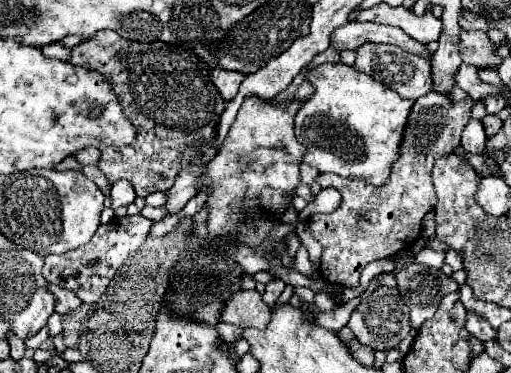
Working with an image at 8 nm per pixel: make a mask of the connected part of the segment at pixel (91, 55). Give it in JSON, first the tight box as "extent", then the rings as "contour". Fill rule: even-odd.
{"extent":[66,30,226,198],"contour":[[[102,30],[94,38],[74,46],[66,62],[82,64],[104,76],[112,92],[118,96],[124,116],[136,128],[134,146],[122,146],[118,150],[112,146],[100,148],[102,156],[96,166],[106,174],[110,184],[128,180],[136,194],[144,198],[152,192],[166,192],[172,188],[178,172],[172,168],[174,164],[180,166],[196,160],[208,162],[216,156],[216,152],[210,152],[210,148],[182,152],[186,144],[214,136],[214,120],[218,120],[222,108],[226,106],[214,84],[210,84],[210,70],[206,62],[192,52],[164,42],[130,42],[118,36],[114,30]],[[160,152],[172,152],[176,162],[172,162],[170,156],[160,156]]]}

